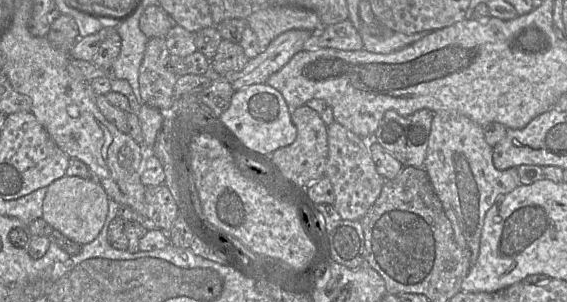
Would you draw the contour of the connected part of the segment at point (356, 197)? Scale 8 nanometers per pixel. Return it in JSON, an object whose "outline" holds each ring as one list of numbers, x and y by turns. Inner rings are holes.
{"outline":[[335,121,328,126,327,139,328,158,324,175,330,179,334,189,333,206,343,220,361,220,380,195,386,180,376,170,367,139]]}

